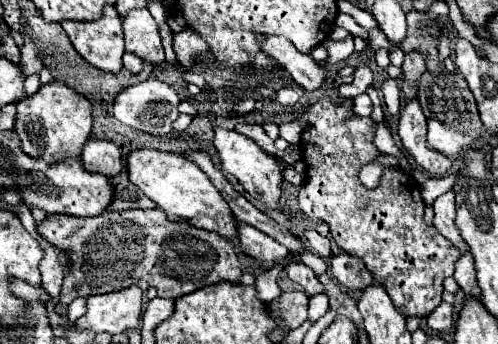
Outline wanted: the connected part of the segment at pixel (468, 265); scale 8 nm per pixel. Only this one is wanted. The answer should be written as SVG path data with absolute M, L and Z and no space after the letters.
M467 250L465 254L461 254L461 258L455 262L455 280L457 284L463 288L465 294L475 294L481 298L481 290L477 286L477 278L475 278L475 266L473 266L473 256Z

